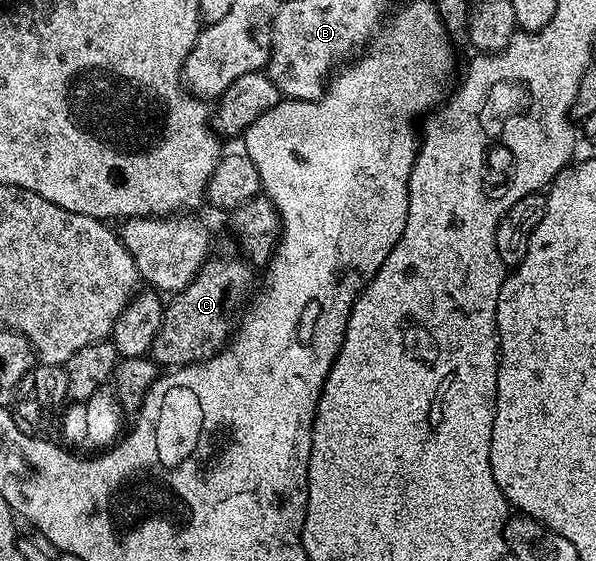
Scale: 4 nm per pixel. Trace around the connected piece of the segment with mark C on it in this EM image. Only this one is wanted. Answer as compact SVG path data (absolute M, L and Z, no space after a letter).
M229 253L226 257L210 256L194 275L192 283L164 302L165 310L159 323L159 335L155 335L151 350L151 356L158 366L192 365L194 361L215 356L230 340L239 317L239 306L254 292L254 266L244 256L234 253Z

